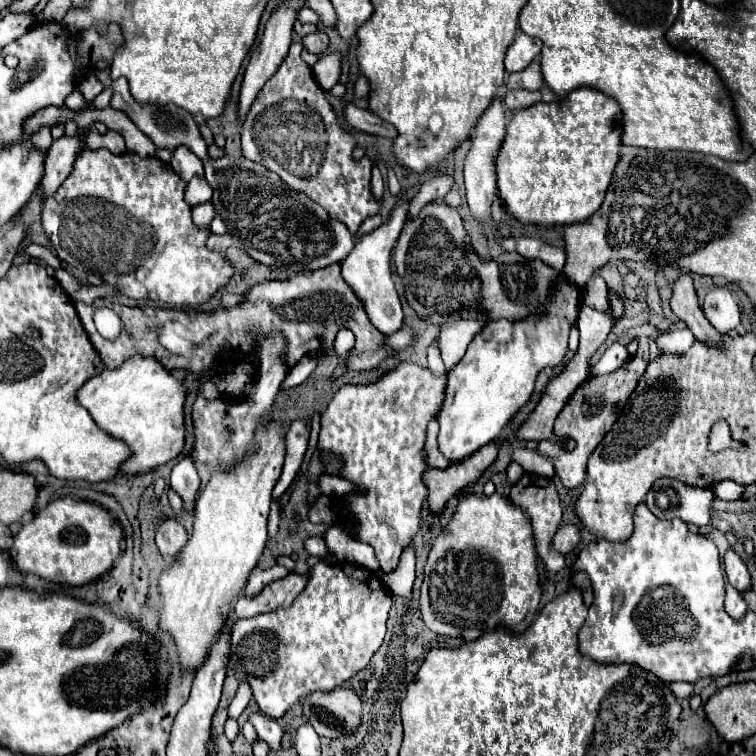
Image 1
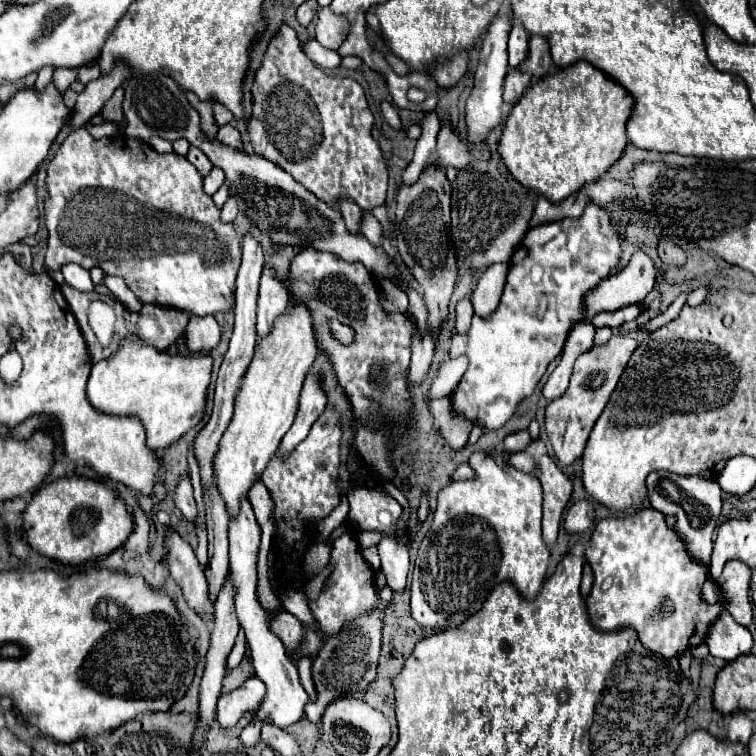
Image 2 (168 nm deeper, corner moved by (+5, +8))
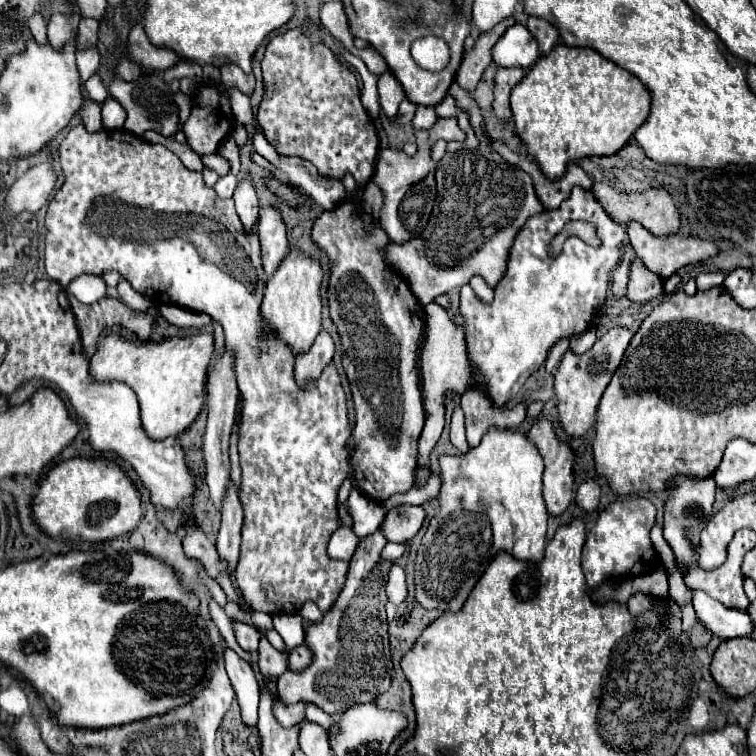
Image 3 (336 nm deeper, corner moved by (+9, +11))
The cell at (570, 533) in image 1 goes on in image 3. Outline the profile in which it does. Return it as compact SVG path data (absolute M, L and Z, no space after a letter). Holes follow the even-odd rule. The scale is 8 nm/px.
M592 480L584 482L576 492L576 504L584 512L594 512L598 508L598 502L600 502L600 486Z

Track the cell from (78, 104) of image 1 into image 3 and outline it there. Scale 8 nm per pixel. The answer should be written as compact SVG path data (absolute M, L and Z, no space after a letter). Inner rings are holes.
M95 74L84 83L84 88L87 90L89 97L99 103L103 103L107 98L107 90Z

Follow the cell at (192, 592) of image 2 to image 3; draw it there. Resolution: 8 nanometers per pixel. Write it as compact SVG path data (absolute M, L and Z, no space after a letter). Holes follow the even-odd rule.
M224 642L224 664L230 676L232 688L240 702L242 720L248 726L258 722L258 698L260 698L260 682L252 670L252 666L242 660L226 642Z

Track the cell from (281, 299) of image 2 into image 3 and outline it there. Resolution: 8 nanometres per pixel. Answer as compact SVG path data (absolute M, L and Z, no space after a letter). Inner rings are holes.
M260 210L260 222L258 222L258 238L262 246L262 266L266 278L272 278L276 268L284 262L288 254L288 240L286 240L286 228L282 218L276 210Z

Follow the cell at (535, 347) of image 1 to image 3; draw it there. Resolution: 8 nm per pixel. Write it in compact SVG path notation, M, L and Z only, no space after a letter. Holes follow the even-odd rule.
M574 188L572 196L560 204L558 210L544 210L542 214L532 216L524 228L518 232L514 246L508 256L508 266L504 278L494 288L494 302L482 304L470 286L460 290L460 314L464 318L464 332L466 332L466 348L468 358L472 362L472 368L476 370L476 388L482 388L486 396L492 400L494 406L504 406L508 400L512 400L518 390L524 386L530 374L534 374L546 360L548 350L554 346L560 338L570 338L576 334L582 334L594 320L596 310L600 302L608 294L610 286L610 272L620 264L622 252L620 244L626 240L626 228L616 224L602 212L602 206L598 200L594 200L594 194L584 188ZM568 220L584 220L588 224L596 226L596 234L600 238L600 246L586 244L578 236L570 236L564 242L564 248L558 256L550 256L550 244L554 236L562 230L562 226Z

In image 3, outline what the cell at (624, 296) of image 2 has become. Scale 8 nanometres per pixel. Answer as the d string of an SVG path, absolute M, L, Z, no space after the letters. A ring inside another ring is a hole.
M630 222L626 226L626 232L630 236L630 244L632 244L632 250L636 254L638 260L642 260L642 264L646 266L646 270L650 270L652 274L656 274L658 278L666 280L670 278L672 274L676 274L676 270L680 270L682 266L688 266L688 264L696 264L696 262L702 262L710 256L714 256L718 252L716 244L712 242L702 242L702 240L696 240L692 236L688 238L680 238L680 236L668 236L668 238L656 238L652 236L650 232L646 232L638 222Z

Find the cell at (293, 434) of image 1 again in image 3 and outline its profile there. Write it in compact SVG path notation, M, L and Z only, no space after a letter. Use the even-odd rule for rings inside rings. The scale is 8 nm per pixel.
M320 330L318 340L310 348L310 352L298 356L298 360L296 360L296 368L294 368L296 382L302 388L306 384L314 384L320 378L322 370L332 362L332 354L334 354L334 342L328 332Z

